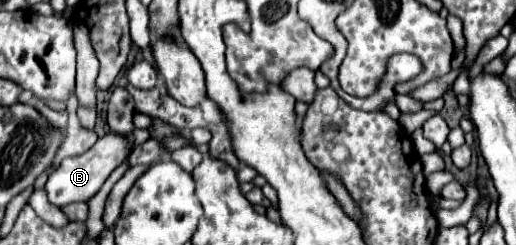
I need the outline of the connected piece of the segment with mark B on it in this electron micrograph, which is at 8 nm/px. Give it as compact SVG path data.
M110 131L108 135L100 137L96 141L96 145L90 151L86 151L84 155L64 159L60 163L60 167L50 175L50 179L46 183L50 203L62 207L66 203L88 201L94 193L98 193L98 189L104 185L104 181L110 177L110 173L128 159L130 153L132 153L132 139L126 137L126 135L118 135L118 133Z

